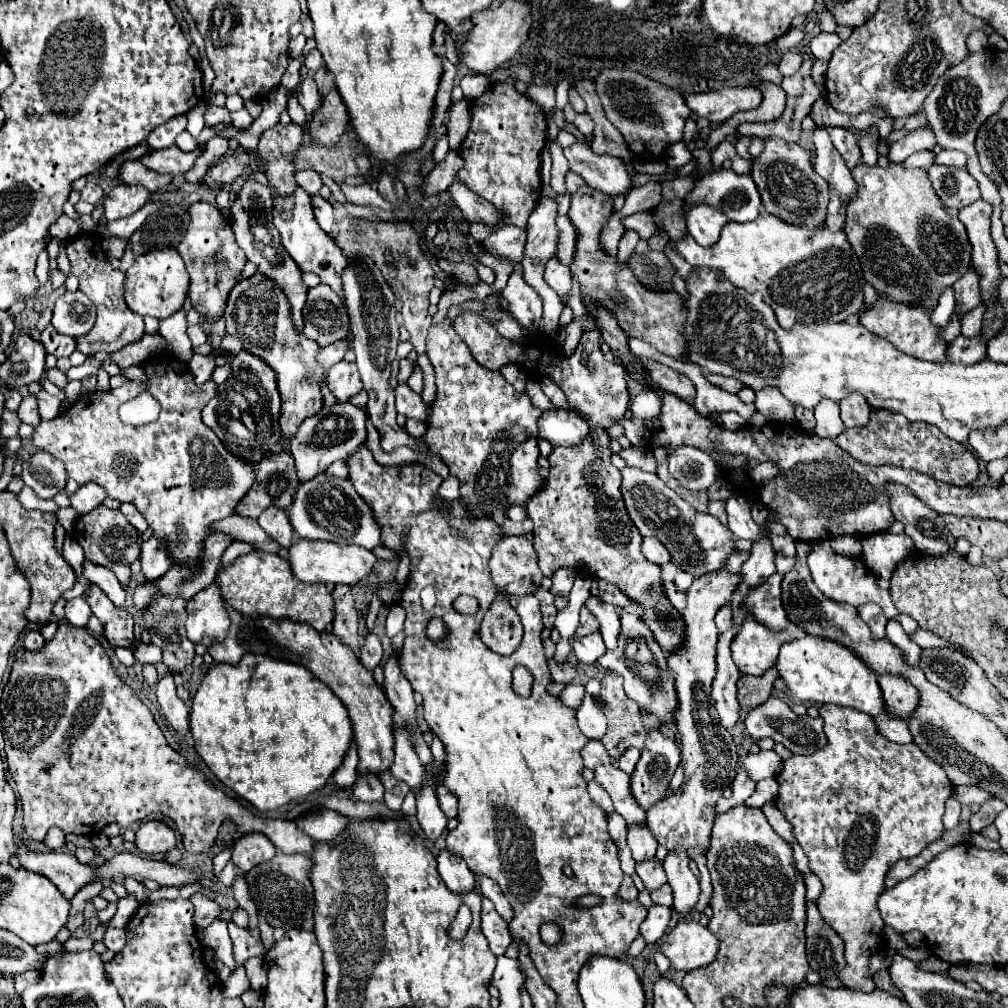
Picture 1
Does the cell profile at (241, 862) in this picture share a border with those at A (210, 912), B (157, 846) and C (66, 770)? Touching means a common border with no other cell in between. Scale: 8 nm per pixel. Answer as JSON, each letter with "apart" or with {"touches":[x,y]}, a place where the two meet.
{"A":"apart","B":"apart","C":{"touches":[264,835]}}

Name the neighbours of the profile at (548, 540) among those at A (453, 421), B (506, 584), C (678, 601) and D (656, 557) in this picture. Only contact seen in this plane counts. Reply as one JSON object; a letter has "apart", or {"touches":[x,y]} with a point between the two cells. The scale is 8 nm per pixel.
{"A":{"touches":[470,350]},"B":{"touches":[537,559]},"C":{"touches":[671,603]},"D":{"touches":[646,557]}}

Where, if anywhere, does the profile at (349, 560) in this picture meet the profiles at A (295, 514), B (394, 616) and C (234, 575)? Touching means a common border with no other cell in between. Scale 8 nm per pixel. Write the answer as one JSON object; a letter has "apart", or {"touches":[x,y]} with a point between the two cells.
{"A":{"touches":[335,542]},"B":"apart","C":{"touches":[296,577]}}

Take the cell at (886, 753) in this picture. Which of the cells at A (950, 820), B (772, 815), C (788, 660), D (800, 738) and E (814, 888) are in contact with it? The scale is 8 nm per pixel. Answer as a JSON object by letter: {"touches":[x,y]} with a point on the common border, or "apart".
{"A":{"touches":[944,812]},"B":{"touches":[786,819]},"C":{"touches":[848,707]},"D":{"touches":[821,747]},"E":{"touches":[822,885]}}

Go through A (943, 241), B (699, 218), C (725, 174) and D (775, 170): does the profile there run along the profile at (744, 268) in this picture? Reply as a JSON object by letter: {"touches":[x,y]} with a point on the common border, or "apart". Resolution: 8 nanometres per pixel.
{"A":{"touches":[854,253]},"B":{"touches":[707,245]},"C":{"touches":[743,222]},"D":{"touches":[794,225]}}

